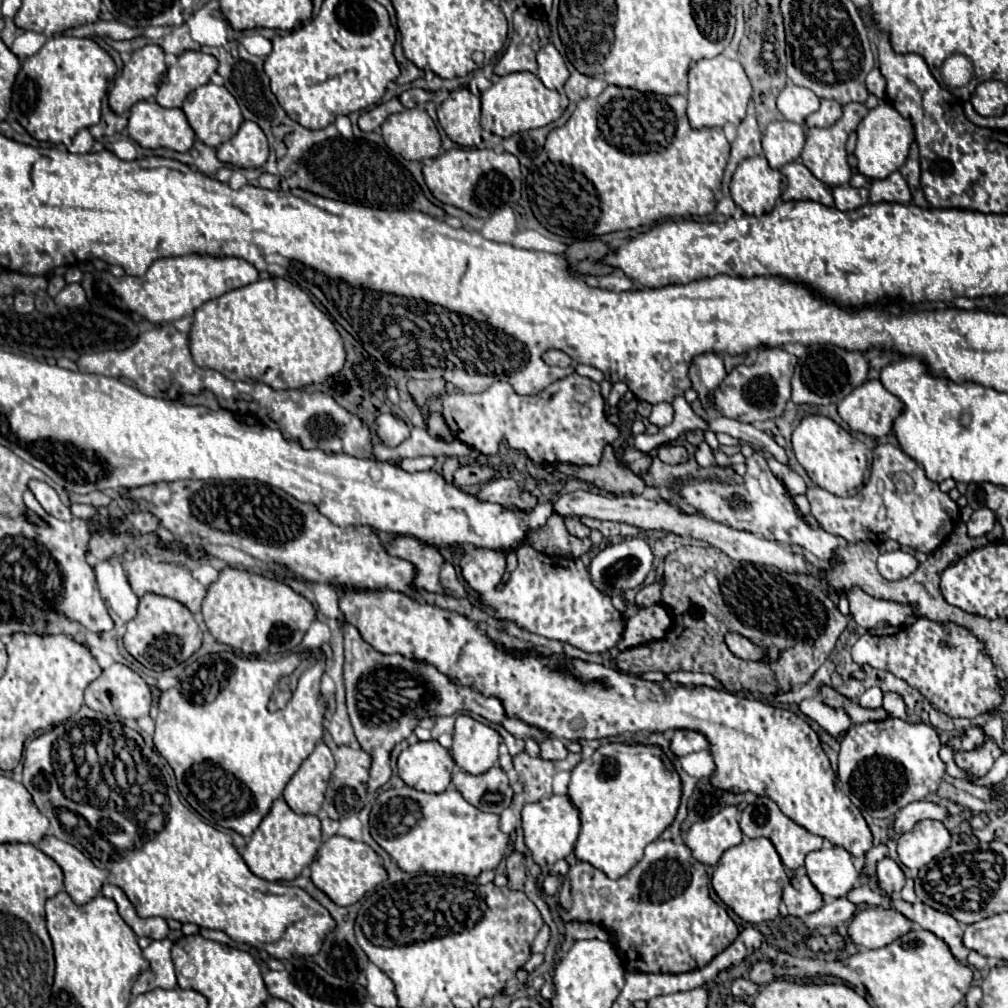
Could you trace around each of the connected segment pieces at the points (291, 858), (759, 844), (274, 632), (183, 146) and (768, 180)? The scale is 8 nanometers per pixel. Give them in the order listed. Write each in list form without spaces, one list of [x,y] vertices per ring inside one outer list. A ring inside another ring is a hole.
[[[278,798],[274,800],[270,812],[264,816],[264,820],[260,822],[260,826],[254,830],[248,844],[244,846],[242,858],[256,876],[270,882],[278,882],[278,880],[288,882],[298,878],[302,868],[312,862],[320,844],[322,844],[322,834],[320,834],[318,816],[296,814],[288,808],[288,804],[282,798]]]
[[[744,838],[738,846],[728,848],[714,866],[712,888],[718,894],[718,898],[728,908],[732,908],[742,920],[758,924],[778,916],[784,880],[786,872],[772,842],[768,838]]]
[[[224,568],[220,578],[208,588],[202,602],[202,614],[208,632],[218,642],[242,650],[248,656],[262,652],[292,652],[302,642],[312,620],[316,620],[312,604],[304,596],[296,594],[288,584],[236,568]]]
[[[142,100],[130,108],[128,134],[142,148],[170,148],[188,152],[194,144],[190,128],[180,108],[162,108],[152,100]]]
[[[764,156],[740,162],[730,182],[732,200],[752,216],[770,212],[782,194],[782,174],[768,166]]]

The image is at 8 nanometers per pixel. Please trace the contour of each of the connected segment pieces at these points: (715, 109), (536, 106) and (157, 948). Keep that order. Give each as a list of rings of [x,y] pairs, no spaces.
[[[726,56],[700,60],[688,72],[688,120],[692,128],[714,128],[724,124],[738,126],[746,116],[746,106],[752,94],[750,80],[740,62]]]
[[[514,72],[498,78],[486,92],[482,92],[482,128],[508,138],[522,130],[542,128],[558,120],[568,106],[568,98],[556,90],[548,90],[540,78],[530,72]]]
[[[168,938],[152,942],[144,950],[144,958],[150,962],[150,970],[140,974],[132,990],[134,994],[144,994],[154,988],[164,988],[164,990],[176,988],[176,974],[174,974],[174,962],[170,950],[172,950],[172,942]]]

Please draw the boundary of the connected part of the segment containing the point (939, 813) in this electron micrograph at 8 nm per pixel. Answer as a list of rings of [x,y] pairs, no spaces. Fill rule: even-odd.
[[[912,802],[908,806],[904,806],[896,820],[894,820],[894,834],[896,836],[902,836],[904,832],[912,830],[914,824],[918,824],[920,820],[944,820],[948,818],[948,812],[944,806],[938,806],[938,804],[932,804],[932,802]]]

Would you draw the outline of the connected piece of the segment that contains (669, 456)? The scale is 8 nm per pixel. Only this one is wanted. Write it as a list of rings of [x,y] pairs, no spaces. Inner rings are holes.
[[[662,444],[658,446],[658,458],[666,464],[678,464],[682,460],[686,460],[688,452],[684,446],[670,446],[670,444]]]

